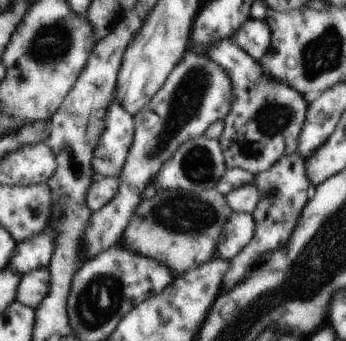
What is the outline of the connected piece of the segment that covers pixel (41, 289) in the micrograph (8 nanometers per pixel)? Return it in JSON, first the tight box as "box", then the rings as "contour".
{"box":[17,267,51,309],"contour":[[[41,267],[22,275],[18,286],[17,301],[25,306],[38,309],[45,297],[51,293],[51,270],[49,267]]]}

